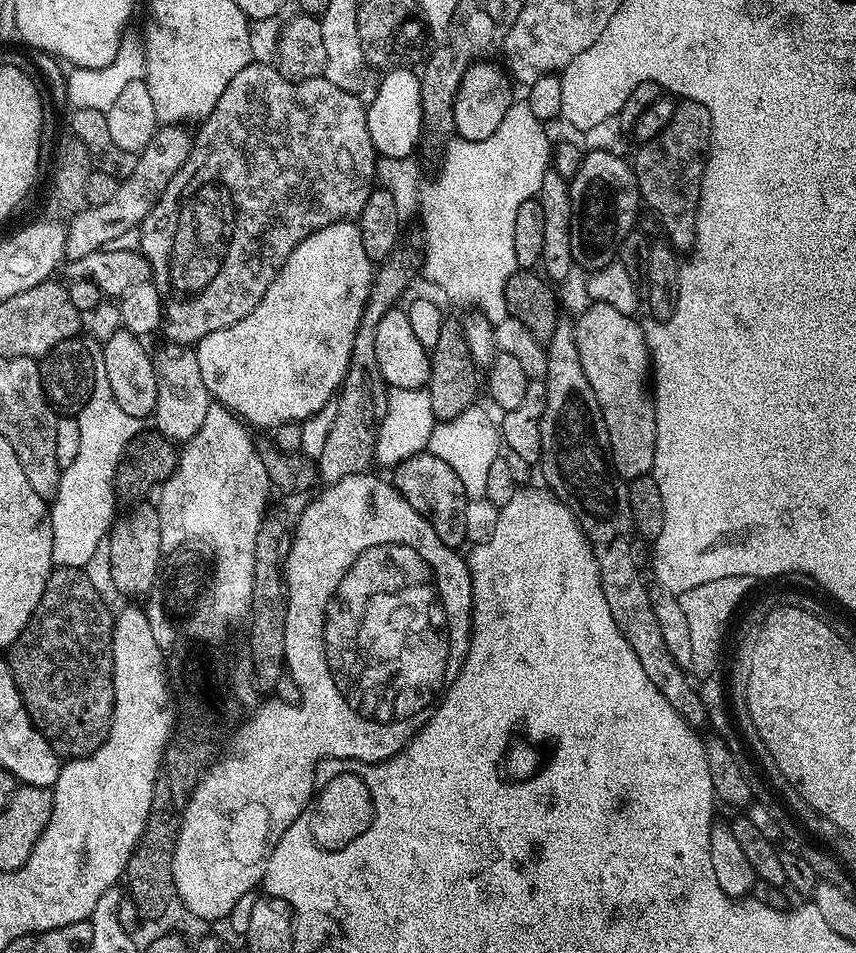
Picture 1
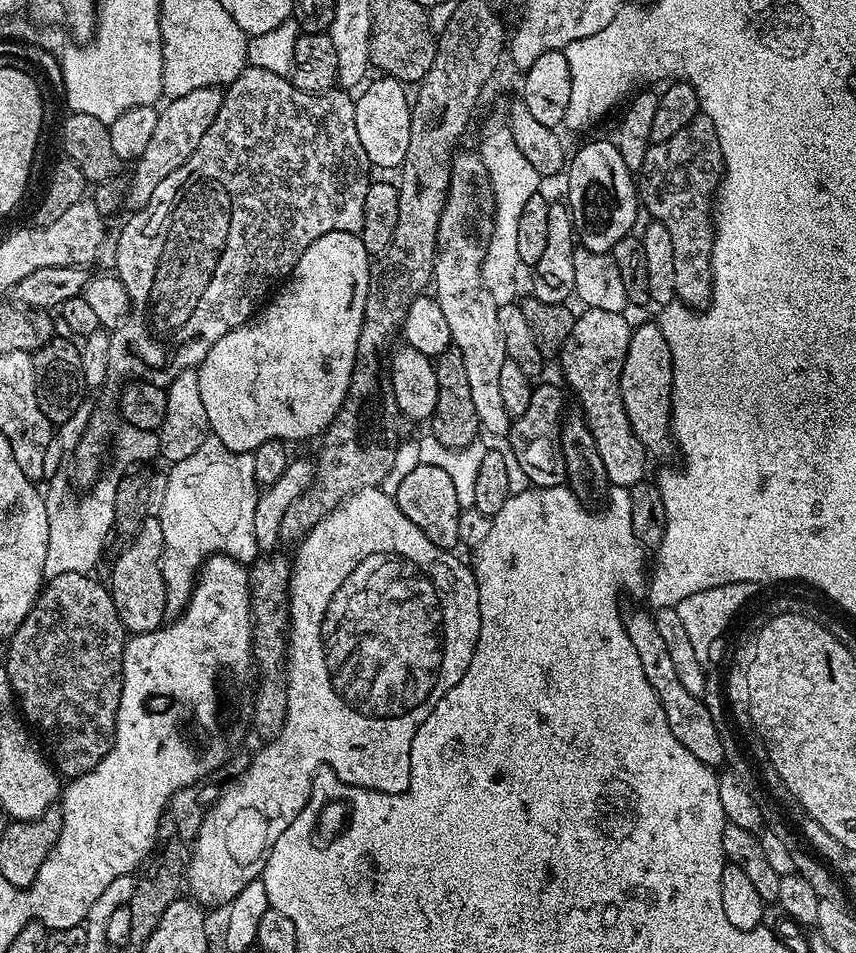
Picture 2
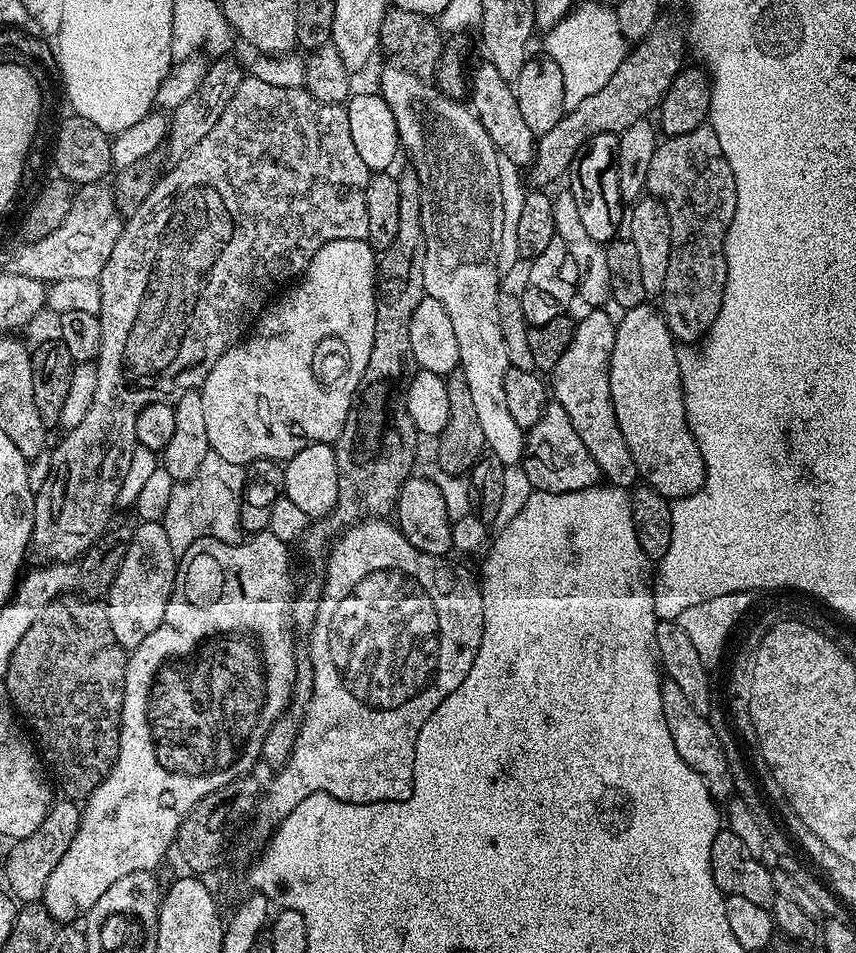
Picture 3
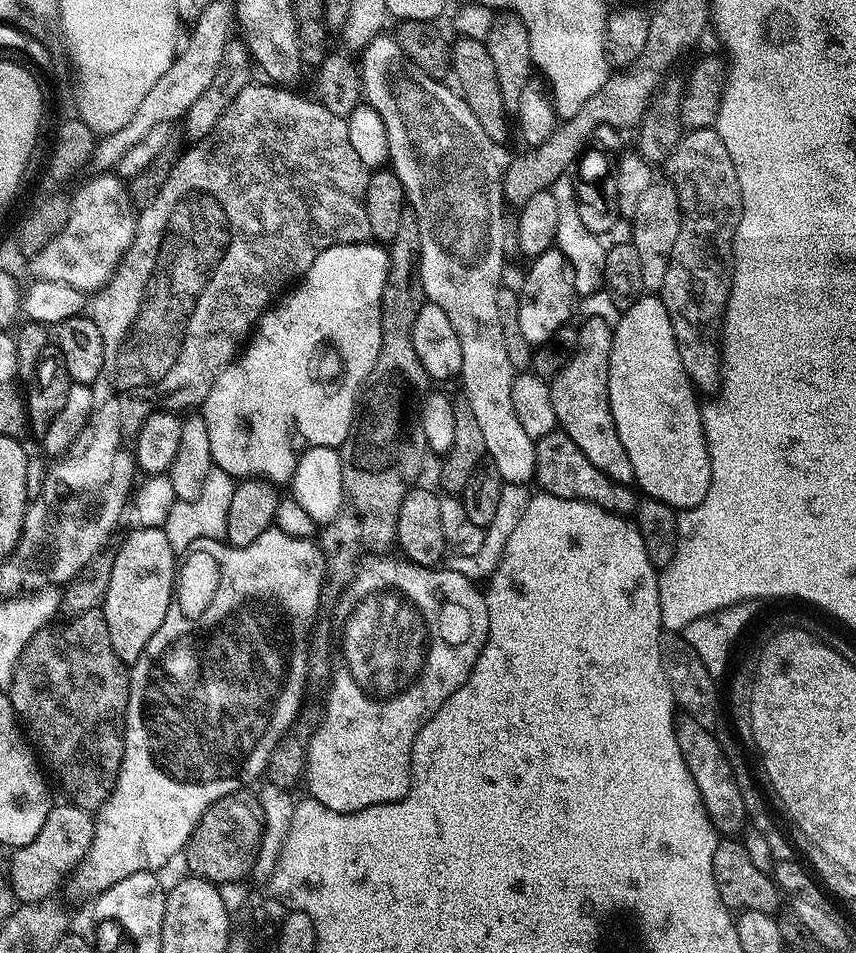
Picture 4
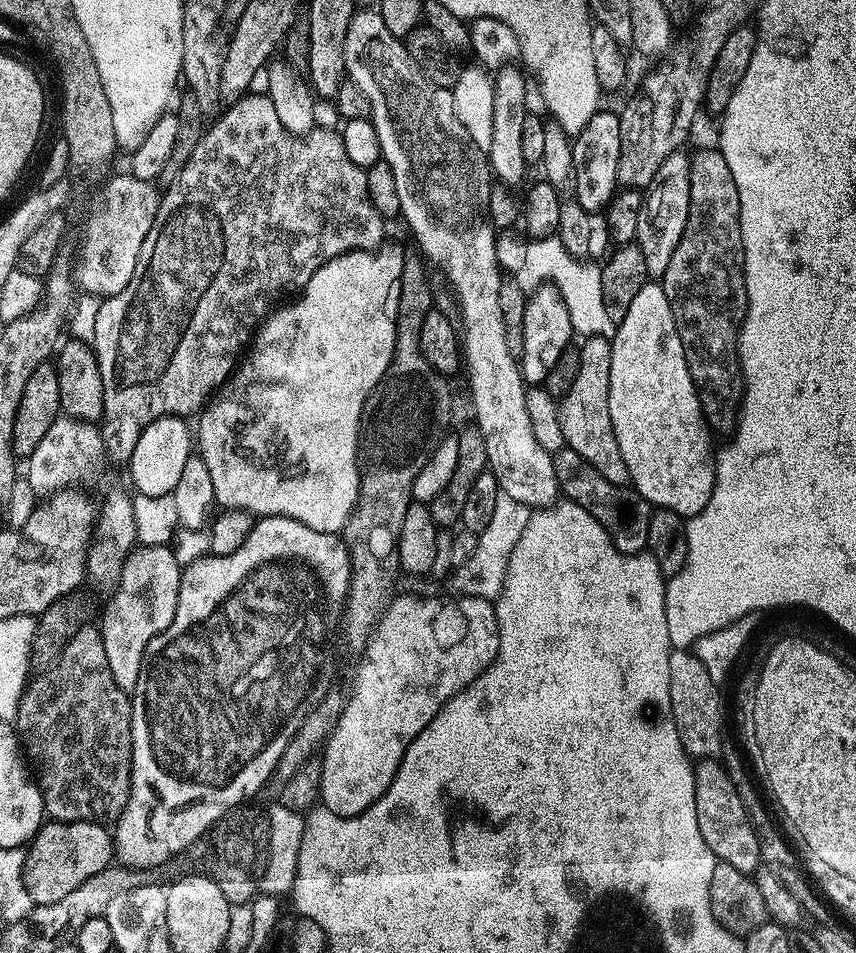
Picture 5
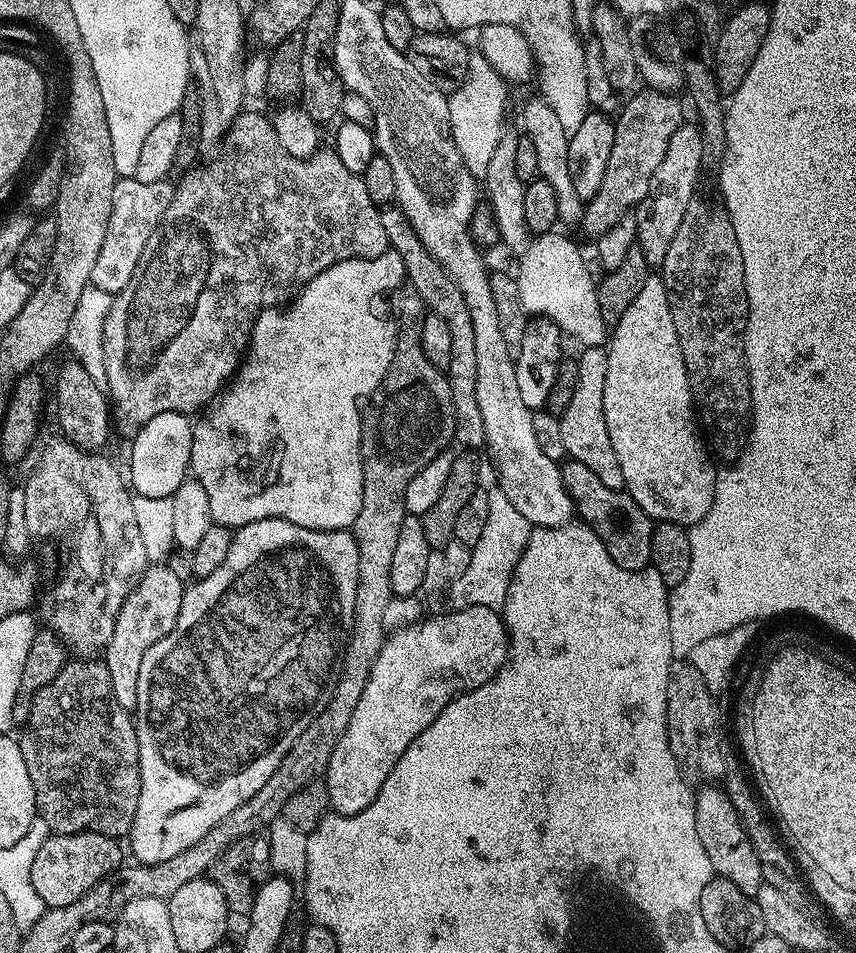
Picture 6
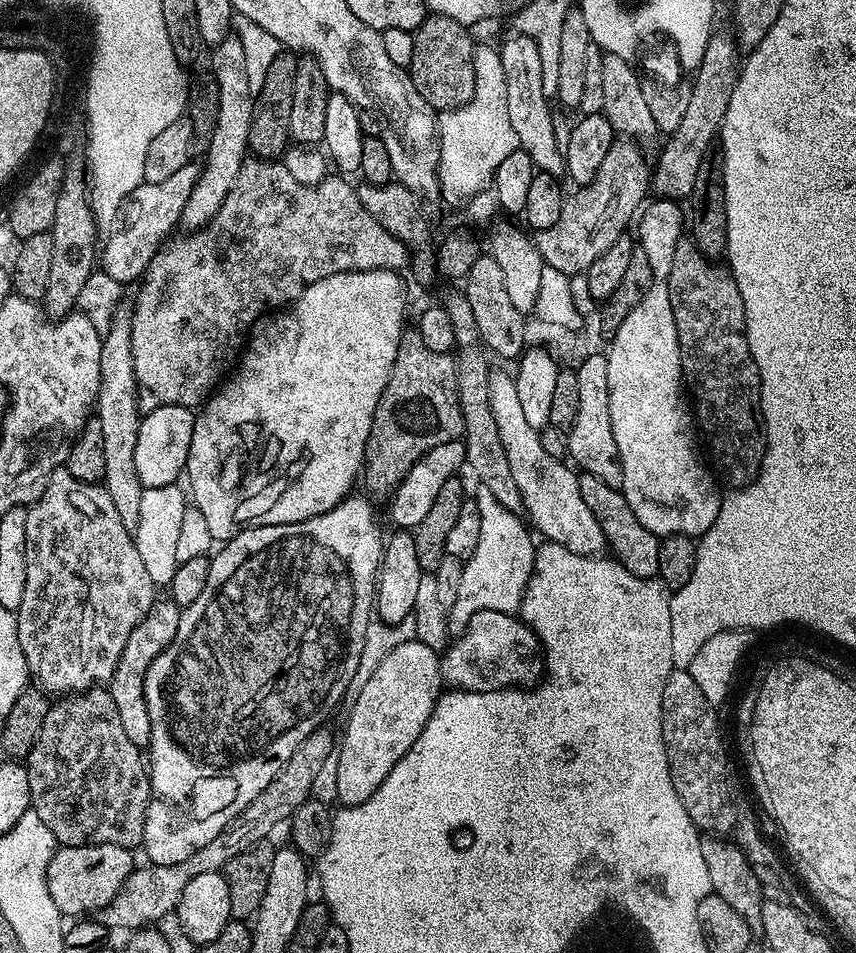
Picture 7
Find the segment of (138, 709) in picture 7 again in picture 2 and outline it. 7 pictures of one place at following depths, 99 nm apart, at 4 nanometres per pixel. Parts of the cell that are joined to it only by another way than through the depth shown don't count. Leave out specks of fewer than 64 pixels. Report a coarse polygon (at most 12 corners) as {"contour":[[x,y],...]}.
{"contour":[[159,519],[142,522],[112,564],[125,633],[165,623]]}

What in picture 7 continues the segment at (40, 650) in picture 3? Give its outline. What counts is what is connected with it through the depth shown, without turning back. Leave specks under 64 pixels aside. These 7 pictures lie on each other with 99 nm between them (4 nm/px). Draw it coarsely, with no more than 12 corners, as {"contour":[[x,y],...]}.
{"contour":[[107,687],[26,759],[57,845],[143,845],[152,778]]}

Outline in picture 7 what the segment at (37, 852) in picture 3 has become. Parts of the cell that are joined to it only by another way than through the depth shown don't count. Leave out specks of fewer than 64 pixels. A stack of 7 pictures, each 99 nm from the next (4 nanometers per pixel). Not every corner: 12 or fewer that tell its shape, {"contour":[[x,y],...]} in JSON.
{"contour":[[57,847],[46,886],[61,916],[99,913],[134,871],[129,849]]}

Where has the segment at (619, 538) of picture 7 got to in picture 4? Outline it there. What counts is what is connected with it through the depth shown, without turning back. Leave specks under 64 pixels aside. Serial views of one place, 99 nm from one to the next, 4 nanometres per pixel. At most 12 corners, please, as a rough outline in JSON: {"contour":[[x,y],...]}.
{"contour":[[559,430],[536,441],[535,483],[552,496],[631,517],[619,484]]}

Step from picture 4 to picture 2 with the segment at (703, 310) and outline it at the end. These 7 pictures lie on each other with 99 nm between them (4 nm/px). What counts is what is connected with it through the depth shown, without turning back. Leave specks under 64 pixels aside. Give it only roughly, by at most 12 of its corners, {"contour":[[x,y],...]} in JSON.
{"contour":[[695,116],[651,143],[638,199],[674,245],[676,300],[712,301],[724,155]]}

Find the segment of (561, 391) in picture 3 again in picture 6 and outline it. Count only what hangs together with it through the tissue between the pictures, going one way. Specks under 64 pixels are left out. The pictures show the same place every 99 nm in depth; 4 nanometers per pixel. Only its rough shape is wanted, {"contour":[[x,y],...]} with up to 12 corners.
{"contour":[[585,347],[560,415],[568,456],[605,486],[624,488],[606,430],[608,354]]}

